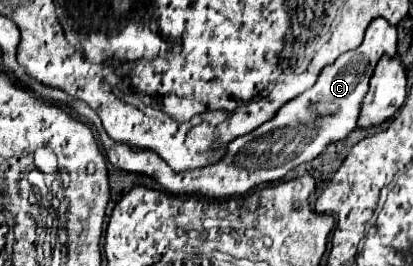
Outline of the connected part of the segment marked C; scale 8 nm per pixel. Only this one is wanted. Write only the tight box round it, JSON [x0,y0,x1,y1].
[95,19,397,199]

